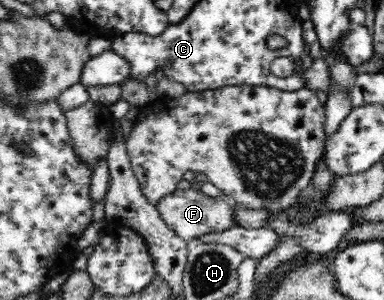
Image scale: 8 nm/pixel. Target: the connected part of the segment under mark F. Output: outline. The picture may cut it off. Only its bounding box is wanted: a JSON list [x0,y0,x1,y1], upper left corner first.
[155,188,235,240]

